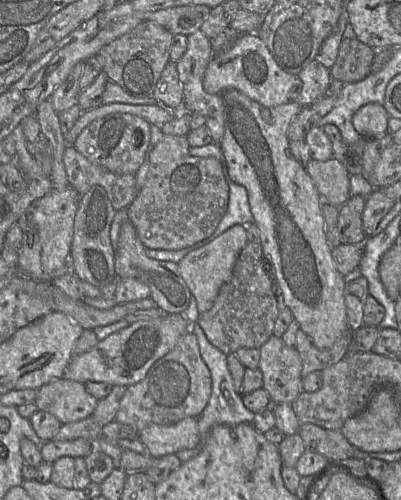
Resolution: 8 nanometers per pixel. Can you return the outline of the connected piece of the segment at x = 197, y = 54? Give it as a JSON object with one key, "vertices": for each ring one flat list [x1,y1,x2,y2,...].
{"vertices":[[200,30,187,37,187,50,183,57,177,62,179,79,182,83,184,93,183,106,181,109,189,113,199,113,204,115,207,118,205,126,210,130,213,142,219,144,225,132,221,99,219,95,207,93,203,85,206,69,214,55,214,47,211,43,211,39]]}

